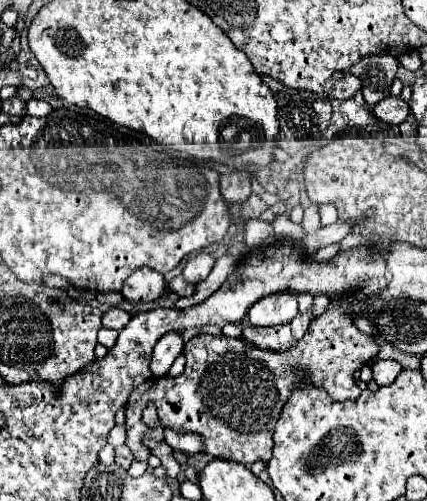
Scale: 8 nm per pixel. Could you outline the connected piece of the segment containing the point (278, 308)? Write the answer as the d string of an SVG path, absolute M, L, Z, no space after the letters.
M281 292L279 296L269 296L267 300L259 300L255 308L247 314L251 326L279 326L279 324L289 324L297 316L297 298L291 296L291 292Z

